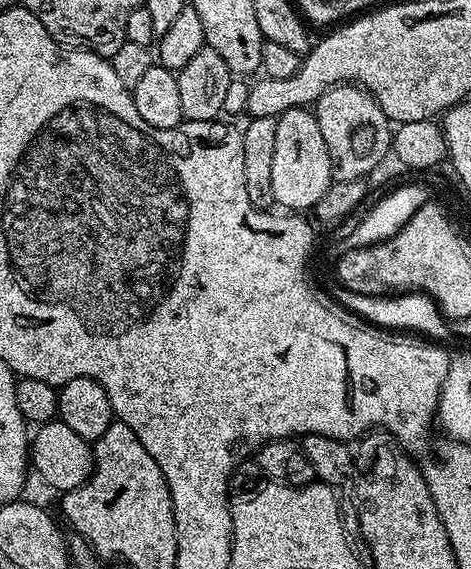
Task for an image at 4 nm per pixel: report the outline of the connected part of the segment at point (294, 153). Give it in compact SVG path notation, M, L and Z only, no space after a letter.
M310 109L286 110L275 119L277 144L273 147L273 196L284 211L307 212L325 196L331 187L331 161L329 148L321 137L321 124L317 124Z

